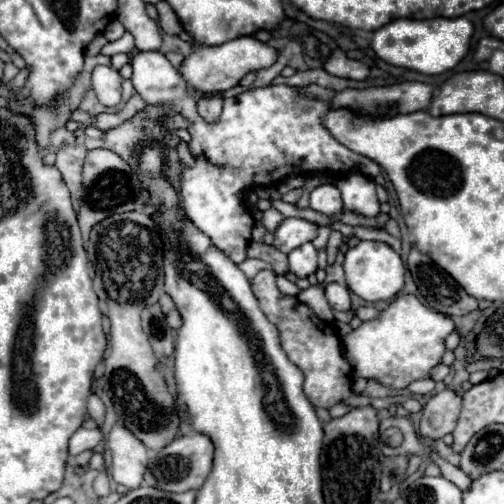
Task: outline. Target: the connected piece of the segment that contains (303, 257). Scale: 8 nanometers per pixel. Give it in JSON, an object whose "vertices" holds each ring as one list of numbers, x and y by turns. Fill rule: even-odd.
{"vertices":[[312,242,302,244,300,248,292,250,288,254,288,262,290,262,290,272,294,272,296,276,306,278,308,274,316,272,316,248]]}

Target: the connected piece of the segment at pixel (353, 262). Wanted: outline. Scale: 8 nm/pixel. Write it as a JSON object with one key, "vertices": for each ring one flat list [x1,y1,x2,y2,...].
{"vertices":[[360,242,346,252,344,272,348,288,366,302,392,300,404,288,404,264,402,258,384,242]]}

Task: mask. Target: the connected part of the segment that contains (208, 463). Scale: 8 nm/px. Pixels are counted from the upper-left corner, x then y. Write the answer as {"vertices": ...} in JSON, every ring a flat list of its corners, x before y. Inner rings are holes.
{"vertices":[[192,434,192,436,182,436,164,446,156,456,150,460,150,474,154,478,154,488,166,490,166,492,186,492,186,490,198,490,206,476,210,474,212,468,212,442,204,434]]}

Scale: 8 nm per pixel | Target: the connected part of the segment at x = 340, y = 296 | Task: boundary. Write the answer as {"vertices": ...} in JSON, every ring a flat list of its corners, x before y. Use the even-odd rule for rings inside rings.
{"vertices":[[328,284,328,286,326,286,326,298,328,298,328,304,330,304,334,310,346,312,346,310,352,308,350,292,348,292,348,288,342,286,342,284]]}

